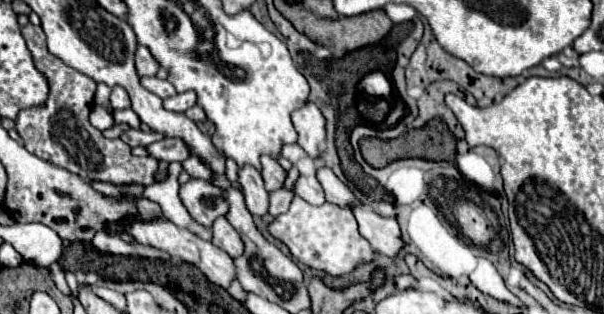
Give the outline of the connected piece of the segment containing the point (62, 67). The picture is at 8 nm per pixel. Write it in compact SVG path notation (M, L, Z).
M31 23L25 25L23 37L29 45L37 69L45 73L51 85L49 99L45 101L45 105L25 109L17 117L17 133L23 141L23 147L29 153L37 155L39 159L45 159L75 175L81 175L83 179L111 181L115 185L123 185L123 183L151 185L153 173L157 171L157 159L135 157L125 141L105 139L101 131L89 123L89 111L93 105L97 83L91 77L79 73L77 69L61 63L61 59L57 59L55 55L49 55L45 47L45 33L41 31L41 27L35 27Z

